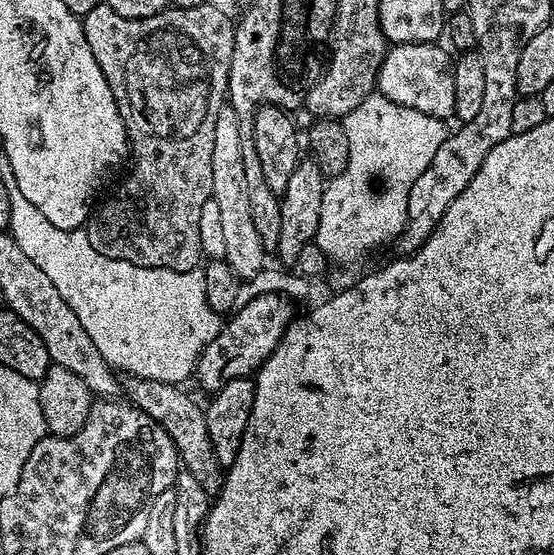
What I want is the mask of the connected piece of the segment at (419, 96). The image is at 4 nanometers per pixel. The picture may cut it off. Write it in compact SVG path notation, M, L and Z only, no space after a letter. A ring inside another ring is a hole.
M398 43L390 46L385 52L385 60L377 74L376 90L404 107L419 109L436 119L448 120L455 109L455 77L453 76L454 60L449 59L447 52L437 43Z

